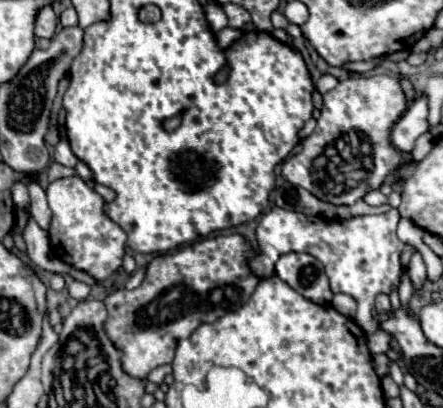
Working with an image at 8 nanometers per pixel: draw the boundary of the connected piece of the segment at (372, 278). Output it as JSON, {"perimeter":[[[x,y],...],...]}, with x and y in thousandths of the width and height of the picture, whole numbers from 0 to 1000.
{"perimeter":[[[616,507],[594,525],[580,554],[580,588],[589,623],[567,637],[567,662],[598,681],[616,672],[616,647],[634,623],[648,618],[693,618],[729,642],[734,667],[747,691],[747,716],[788,721],[806,740],[801,789],[815,804],[837,799],[842,750],[856,721],[883,721],[901,711],[914,652],[905,647],[905,623],[914,598],[896,583],[896,549],[905,529],[887,510],[874,525],[851,529],[797,529],[788,539],[729,539],[693,534],[679,520]]]}

